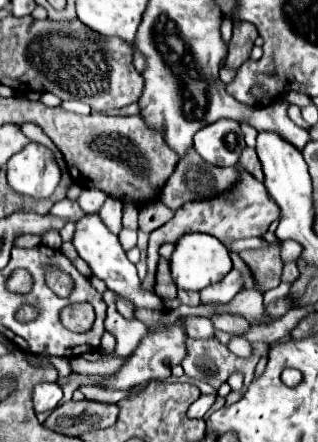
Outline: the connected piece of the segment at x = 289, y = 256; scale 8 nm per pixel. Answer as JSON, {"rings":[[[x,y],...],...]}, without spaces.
{"rings":[[[287,239],[281,243],[281,259],[287,261],[297,261],[301,257],[301,245],[297,245],[297,241]]]}

